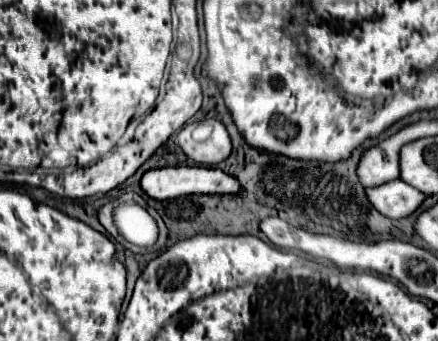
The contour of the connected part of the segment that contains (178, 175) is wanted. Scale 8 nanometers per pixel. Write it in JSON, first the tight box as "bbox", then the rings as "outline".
{"bbox":[142,167,240,201],"outline":[[[166,167],[146,171],[142,191],[152,199],[164,201],[180,195],[236,195],[240,183],[216,167]]]}

